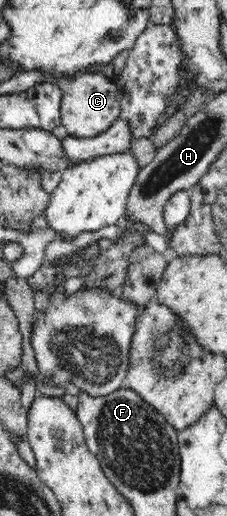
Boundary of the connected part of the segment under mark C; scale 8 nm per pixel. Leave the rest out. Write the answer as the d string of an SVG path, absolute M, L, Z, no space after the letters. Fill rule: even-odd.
M81 72L75 75L69 84L62 86L62 120L60 124L68 128L71 136L99 136L120 119L120 100L117 87L115 80L101 74Z

